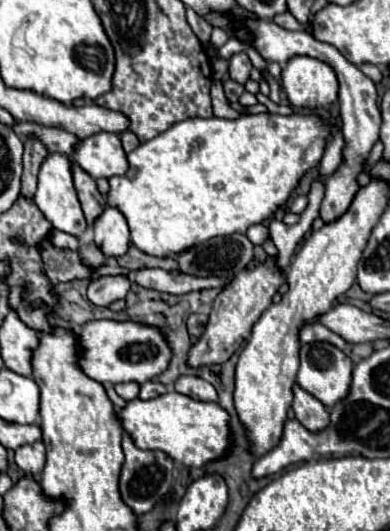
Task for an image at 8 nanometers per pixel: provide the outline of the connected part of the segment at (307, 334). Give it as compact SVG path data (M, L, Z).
M320 322L306 324L302 328L302 332L300 332L300 342L304 342L304 344L310 344L310 342L328 342L328 344L334 344L336 348L344 350L346 354L350 354L350 344L344 338L336 336L336 332L324 328L324 324L320 324Z

